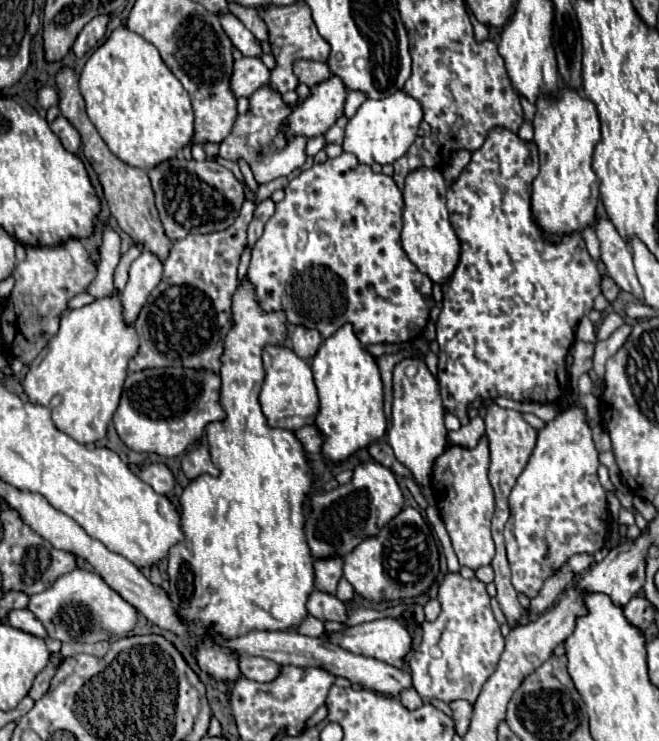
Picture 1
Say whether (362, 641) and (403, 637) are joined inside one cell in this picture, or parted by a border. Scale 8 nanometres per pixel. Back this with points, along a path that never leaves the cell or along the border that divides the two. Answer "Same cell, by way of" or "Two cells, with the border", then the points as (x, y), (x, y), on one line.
Same cell, by way of (382, 635)

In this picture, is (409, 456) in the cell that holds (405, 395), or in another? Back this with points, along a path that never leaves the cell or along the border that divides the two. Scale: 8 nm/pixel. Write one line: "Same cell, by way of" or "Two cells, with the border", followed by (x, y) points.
Same cell, by way of (416, 426)

